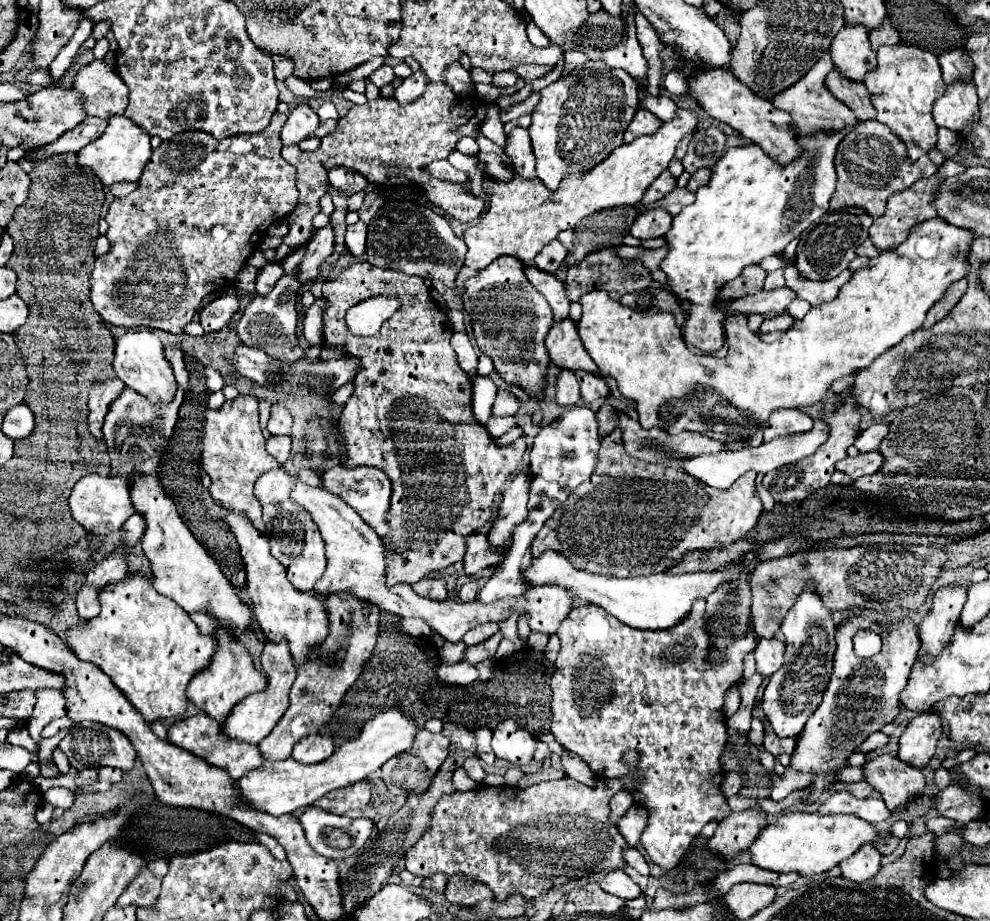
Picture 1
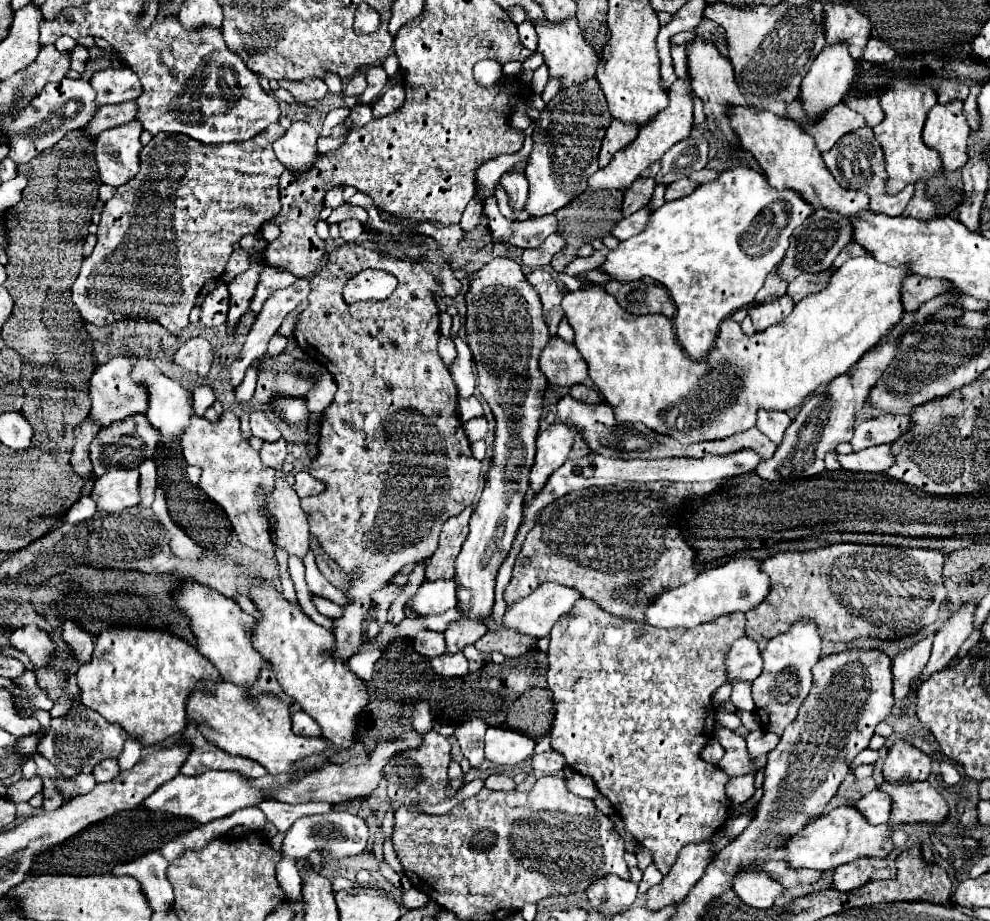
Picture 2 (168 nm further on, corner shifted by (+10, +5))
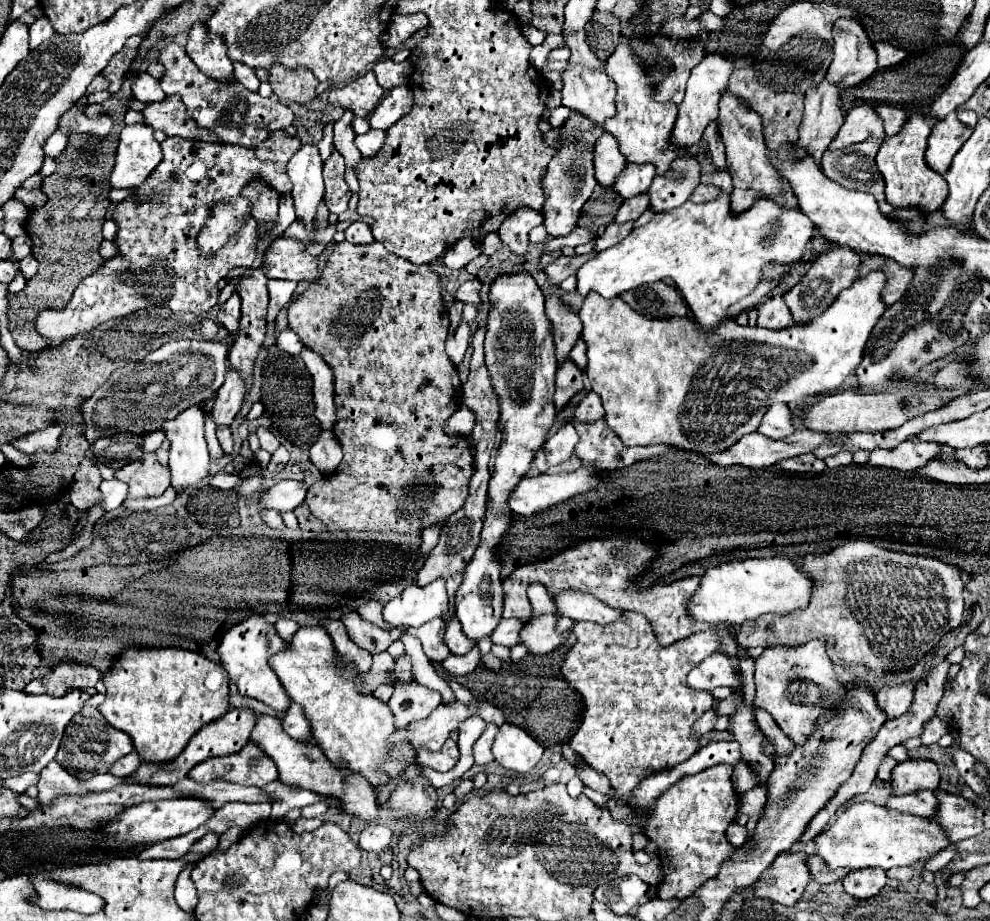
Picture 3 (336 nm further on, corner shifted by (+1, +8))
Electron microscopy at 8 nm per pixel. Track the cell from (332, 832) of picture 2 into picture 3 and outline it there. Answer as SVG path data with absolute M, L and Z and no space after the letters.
M369 823L359 835L359 847L365 851L385 851L391 849L393 831L387 825Z

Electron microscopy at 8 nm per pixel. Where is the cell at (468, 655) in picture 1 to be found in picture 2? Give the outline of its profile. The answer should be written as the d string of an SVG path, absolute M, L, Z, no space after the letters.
M504 628L504 630L488 630L478 642L476 642L476 648L480 652L502 652L504 656L512 656L512 658L518 658L518 656L524 656L528 654L530 650L534 650L538 644L538 640L534 636L528 636L528 634L522 634L518 630L510 630L510 628Z

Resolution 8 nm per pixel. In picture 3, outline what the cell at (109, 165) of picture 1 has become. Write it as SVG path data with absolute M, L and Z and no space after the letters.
M145 123L127 125L119 135L111 187L139 187L147 175L161 163L161 147L153 137L153 129Z

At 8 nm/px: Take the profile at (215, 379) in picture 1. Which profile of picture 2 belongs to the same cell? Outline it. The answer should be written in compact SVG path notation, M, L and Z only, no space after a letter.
M200 384L194 388L194 414L204 416L204 412L214 404L214 392L210 392L210 388L206 384Z

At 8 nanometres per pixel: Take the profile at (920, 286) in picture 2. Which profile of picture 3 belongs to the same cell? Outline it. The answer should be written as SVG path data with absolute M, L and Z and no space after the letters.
M873 255L873 257L863 259L859 275L867 275L869 271L875 271L875 269L881 269L887 275L887 287L883 289L883 301L887 305L893 305L907 293L907 287L911 285L911 279L913 279L913 271L907 267L901 267L899 263L891 259Z

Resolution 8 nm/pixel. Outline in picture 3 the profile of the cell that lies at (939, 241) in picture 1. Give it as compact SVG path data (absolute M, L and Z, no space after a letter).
M871 271L855 279L849 289L843 289L819 317L803 325L795 323L783 331L743 327L735 319L725 319L719 329L701 331L689 317L639 317L621 297L603 299L599 293L591 291L591 295L583 299L579 311L583 323L581 337L587 343L589 359L585 371L593 391L603 399L607 425L625 445L665 443L689 451L723 451L743 435L757 431L773 401L803 401L805 397L841 387L845 377L859 367L863 347L875 323L887 311L881 297L885 285L887 277L883 277L883 271Z

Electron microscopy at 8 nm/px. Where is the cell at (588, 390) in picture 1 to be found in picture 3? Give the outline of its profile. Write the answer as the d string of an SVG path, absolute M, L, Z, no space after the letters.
M593 391L587 393L583 397L583 401L577 405L575 409L575 419L587 423L587 421L597 421L603 419L603 407L601 407L601 399L599 395L595 395Z

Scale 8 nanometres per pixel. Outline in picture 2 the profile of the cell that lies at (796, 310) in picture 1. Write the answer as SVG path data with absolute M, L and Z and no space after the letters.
M777 272L770 273L764 282L763 287L755 296L756 303L762 303L768 296L780 297L786 293L787 284Z

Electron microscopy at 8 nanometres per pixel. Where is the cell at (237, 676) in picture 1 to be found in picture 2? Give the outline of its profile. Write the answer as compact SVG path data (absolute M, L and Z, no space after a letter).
M220 682L216 686L216 694L194 692L186 702L186 712L188 718L200 726L200 732L218 748L234 756L256 760L270 774L286 774L294 770L296 762L302 762L308 756L324 754L324 738L302 738L292 732L290 710L280 698L266 694L258 698L258 702L250 702L250 694L252 692L248 688Z

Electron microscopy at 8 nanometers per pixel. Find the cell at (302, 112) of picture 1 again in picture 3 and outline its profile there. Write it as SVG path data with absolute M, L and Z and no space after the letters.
M303 143L287 163L287 175L293 183L293 199L297 217L303 221L307 233L313 231L313 217L323 199L323 159L313 143Z

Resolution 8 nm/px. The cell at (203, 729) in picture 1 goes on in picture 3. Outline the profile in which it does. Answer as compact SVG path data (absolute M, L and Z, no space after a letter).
M253 743L245 745L243 751L211 757L189 771L189 777L197 783L211 783L213 779L227 779L243 785L267 785L277 779L275 763Z

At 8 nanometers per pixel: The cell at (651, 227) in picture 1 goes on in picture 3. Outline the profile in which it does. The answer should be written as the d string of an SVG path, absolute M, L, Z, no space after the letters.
M631 221L631 223L611 223L611 225L607 225L605 233L603 233L601 237L597 237L595 251L603 251L603 249L613 247L613 245L619 243L621 239L625 239L631 229L633 229L633 221Z

